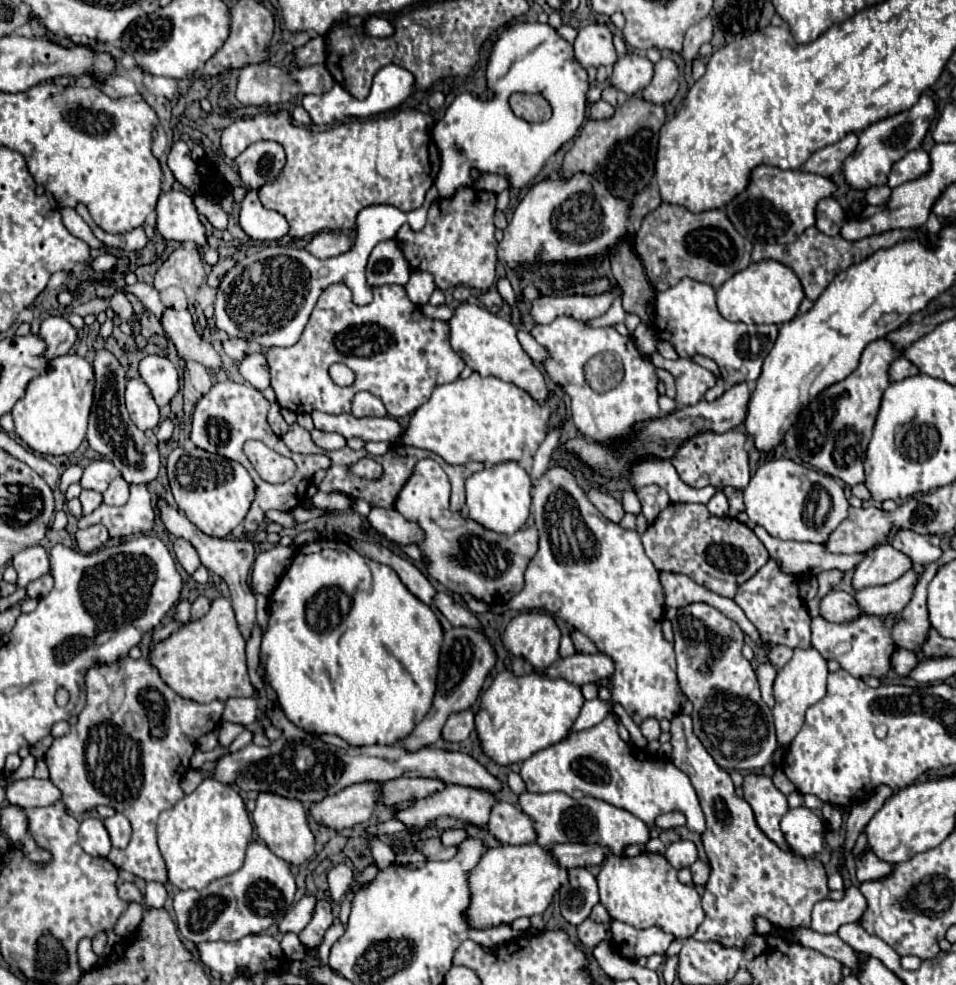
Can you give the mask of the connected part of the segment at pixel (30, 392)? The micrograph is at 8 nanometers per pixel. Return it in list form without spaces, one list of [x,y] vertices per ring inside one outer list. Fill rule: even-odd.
[[[65,354],[49,362],[49,370],[33,378],[27,386],[25,396],[13,406],[11,414],[15,420],[15,434],[39,454],[63,456],[71,454],[85,440],[87,418],[93,406],[95,374],[87,358],[77,354]]]

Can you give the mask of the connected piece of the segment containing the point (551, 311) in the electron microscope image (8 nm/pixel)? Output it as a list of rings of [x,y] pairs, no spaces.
[[[617,288],[597,294],[597,296],[539,296],[533,300],[531,316],[535,324],[549,324],[557,316],[571,316],[575,320],[591,320],[603,316],[613,298],[617,296]]]

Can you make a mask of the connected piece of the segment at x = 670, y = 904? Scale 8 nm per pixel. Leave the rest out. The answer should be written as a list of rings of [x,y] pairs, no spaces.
[[[641,852],[635,858],[605,856],[597,874],[597,886],[599,902],[605,906],[609,916],[633,928],[657,926],[675,938],[689,938],[705,918],[697,890],[693,886],[681,884],[677,880],[677,870],[669,866],[661,854]]]

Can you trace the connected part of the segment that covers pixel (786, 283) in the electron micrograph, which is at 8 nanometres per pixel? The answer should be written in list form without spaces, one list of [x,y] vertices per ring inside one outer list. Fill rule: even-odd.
[[[775,260],[749,264],[745,270],[737,272],[717,290],[717,306],[721,316],[731,322],[739,320],[745,324],[747,320],[753,320],[755,324],[785,324],[797,316],[803,298],[803,286],[795,272]]]

